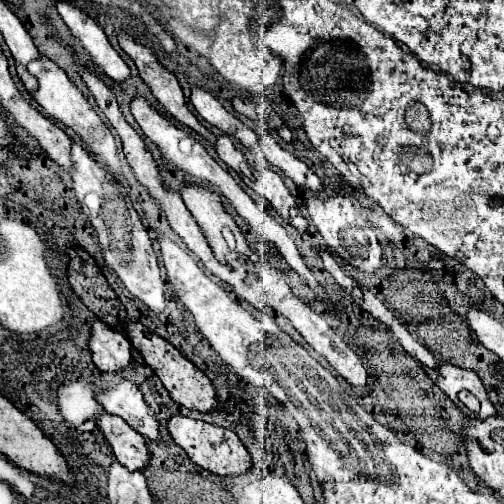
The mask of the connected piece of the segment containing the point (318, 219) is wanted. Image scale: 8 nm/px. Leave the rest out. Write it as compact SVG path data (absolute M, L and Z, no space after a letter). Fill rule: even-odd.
M310 196L310 198L306 198L306 206L308 206L310 220L318 228L318 232L324 238L330 252L334 252L344 264L348 264L360 272L376 274L380 270L382 248L378 244L378 238L376 238L374 230L370 228L370 224L364 218L360 218L360 214L354 210L354 206L348 198L342 198L342 196L334 196L334 198Z

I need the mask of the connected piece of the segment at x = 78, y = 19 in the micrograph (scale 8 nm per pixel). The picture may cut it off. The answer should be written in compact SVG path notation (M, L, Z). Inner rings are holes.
M58 2L58 14L70 28L72 36L78 40L82 50L88 52L92 64L100 68L108 78L114 82L124 82L130 76L130 68L126 62L116 54L112 44L108 42L104 30L92 18L86 18L78 8L68 2Z

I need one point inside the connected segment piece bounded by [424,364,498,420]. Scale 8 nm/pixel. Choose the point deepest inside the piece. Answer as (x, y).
(451, 379)

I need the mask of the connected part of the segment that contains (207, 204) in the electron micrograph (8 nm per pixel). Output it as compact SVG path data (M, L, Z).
M186 186L180 190L182 194L182 200L186 204L186 208L190 210L190 214L194 216L194 220L200 224L216 260L228 268L232 268L232 264L236 264L236 260L244 262L248 258L248 254L256 254L248 248L246 244L246 238L244 234L240 232L240 228L236 226L236 222L232 220L230 214L226 214L226 210L222 208L222 200L218 194L210 192L210 190L204 190L204 188L198 188L198 186Z

